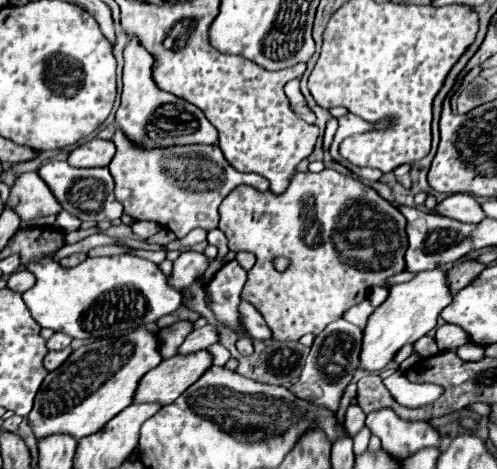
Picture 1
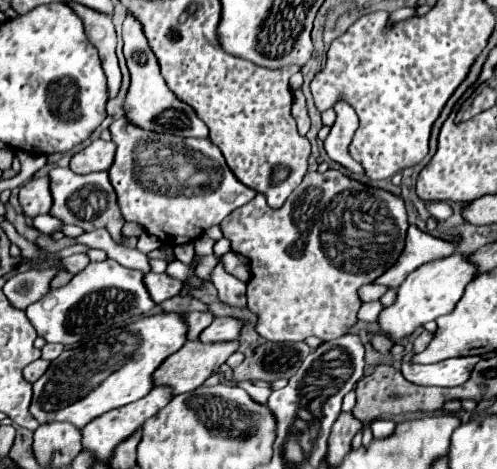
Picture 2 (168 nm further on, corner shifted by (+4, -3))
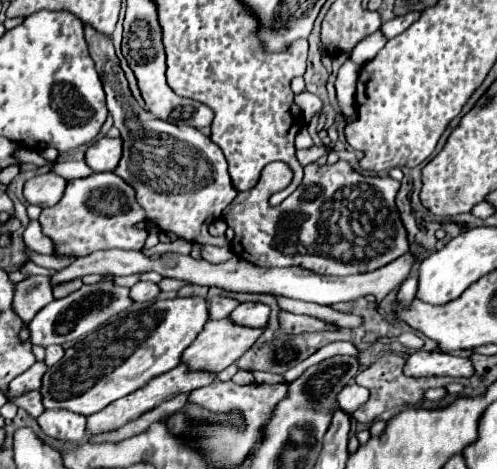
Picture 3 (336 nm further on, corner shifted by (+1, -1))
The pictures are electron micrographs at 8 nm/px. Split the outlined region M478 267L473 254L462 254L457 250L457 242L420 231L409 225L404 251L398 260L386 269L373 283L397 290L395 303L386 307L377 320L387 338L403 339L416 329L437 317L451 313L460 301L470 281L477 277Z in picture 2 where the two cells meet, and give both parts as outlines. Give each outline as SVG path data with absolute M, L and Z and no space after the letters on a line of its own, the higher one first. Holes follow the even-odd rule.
M409 225L404 251L392 267L386 269L373 283L397 290L397 287L400 287L408 275L418 267L429 261L448 257L457 251L457 242L430 235L420 231L415 225Z
M455 254L429 261L415 269L408 275L404 283L397 287L397 298L395 303L386 307L377 320L379 327L385 332L387 338L403 339L410 336L416 329L437 317L451 313L460 301L462 294L470 281L477 277L478 267L473 260L473 254Z

